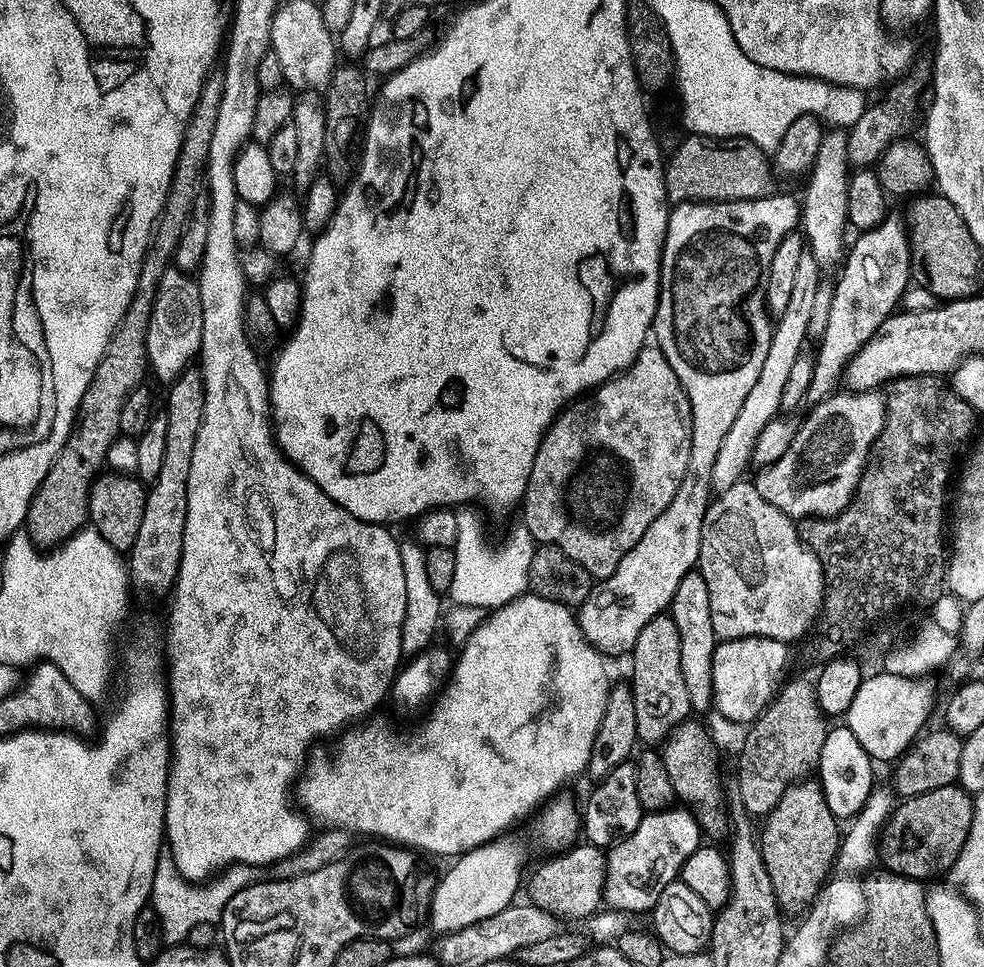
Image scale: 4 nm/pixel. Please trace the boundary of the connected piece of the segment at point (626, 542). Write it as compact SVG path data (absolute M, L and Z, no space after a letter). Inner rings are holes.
M655 346L641 348L630 367L601 384L591 394L569 403L552 421L540 444L538 454L534 458L534 466L528 479L528 489L524 491L522 501L522 509L524 508L523 527L527 528L537 545L552 544L556 548L560 548L570 559L581 564L588 571L589 576L597 581L605 580L616 569L620 559L642 538L642 534L646 534L646 530L652 525L654 518L658 518L658 514L662 514L662 510L666 510L666 506L670 506L670 502L686 474L686 466L690 462L691 433L690 402L682 390L682 382L678 382L678 374L674 374L674 366L670 366L670 362L666 362L666 354L662 354L660 348Z

